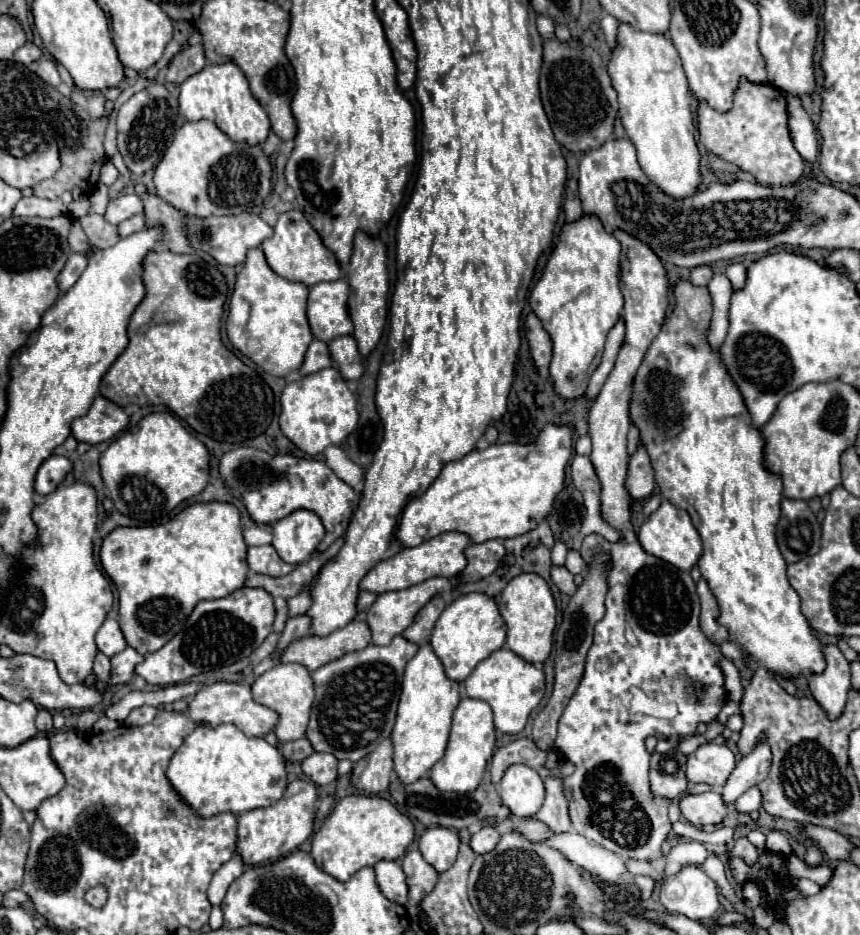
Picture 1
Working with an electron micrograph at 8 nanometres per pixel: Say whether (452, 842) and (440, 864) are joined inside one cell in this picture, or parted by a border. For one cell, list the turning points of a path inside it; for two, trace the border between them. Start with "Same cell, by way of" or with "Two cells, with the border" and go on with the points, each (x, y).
Same cell, by way of (440, 850)

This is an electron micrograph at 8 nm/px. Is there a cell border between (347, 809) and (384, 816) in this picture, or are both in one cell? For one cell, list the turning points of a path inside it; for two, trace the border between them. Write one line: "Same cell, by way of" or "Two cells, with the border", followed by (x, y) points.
Same cell, by way of (384, 808)

